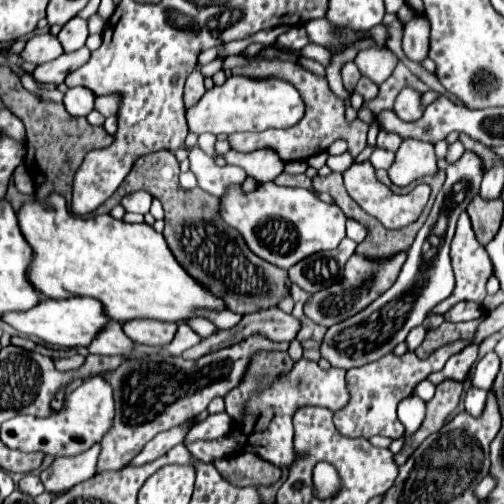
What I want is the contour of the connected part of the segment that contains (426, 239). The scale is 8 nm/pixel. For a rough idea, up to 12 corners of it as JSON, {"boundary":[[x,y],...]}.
{"boundary":[[474,151],[446,173],[396,283],[326,331],[340,369],[392,353],[454,291],[450,241],[486,169]]}

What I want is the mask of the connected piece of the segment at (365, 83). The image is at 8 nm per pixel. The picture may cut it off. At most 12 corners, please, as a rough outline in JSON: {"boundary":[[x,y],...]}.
{"boundary":[[360,77],[356,93],[370,101],[376,97],[376,83]]}

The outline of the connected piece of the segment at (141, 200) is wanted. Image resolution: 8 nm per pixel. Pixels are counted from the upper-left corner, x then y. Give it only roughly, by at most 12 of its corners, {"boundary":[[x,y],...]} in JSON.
{"boundary":[[146,191],[130,193],[122,207],[130,213],[148,213],[152,197]]}

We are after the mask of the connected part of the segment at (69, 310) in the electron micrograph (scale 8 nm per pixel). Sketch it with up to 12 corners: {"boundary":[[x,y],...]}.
{"boundary":[[92,297],[2,317],[58,347],[88,347],[110,317]]}

